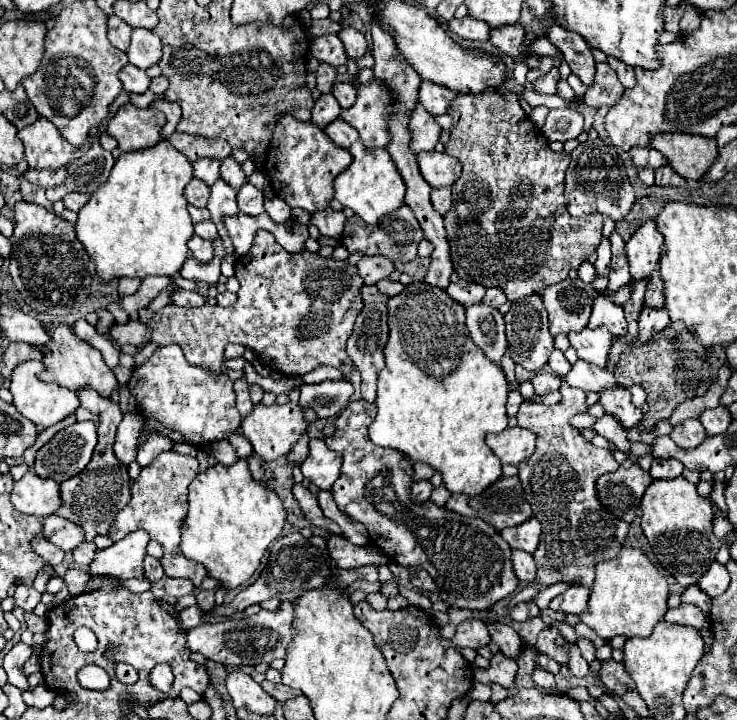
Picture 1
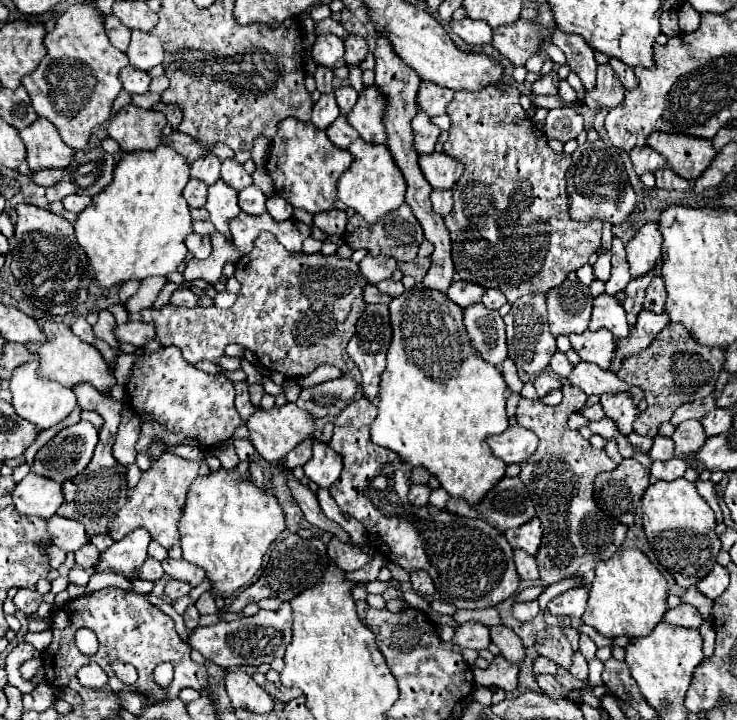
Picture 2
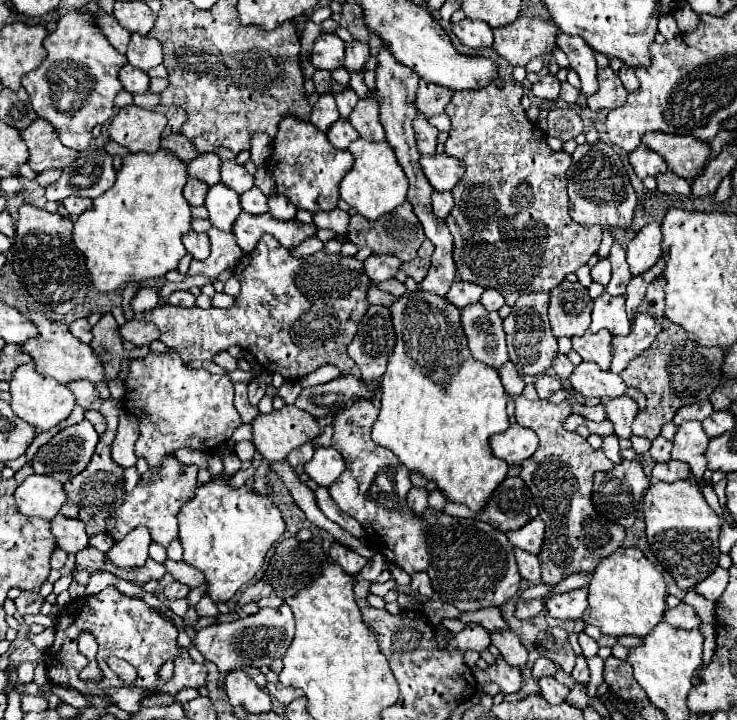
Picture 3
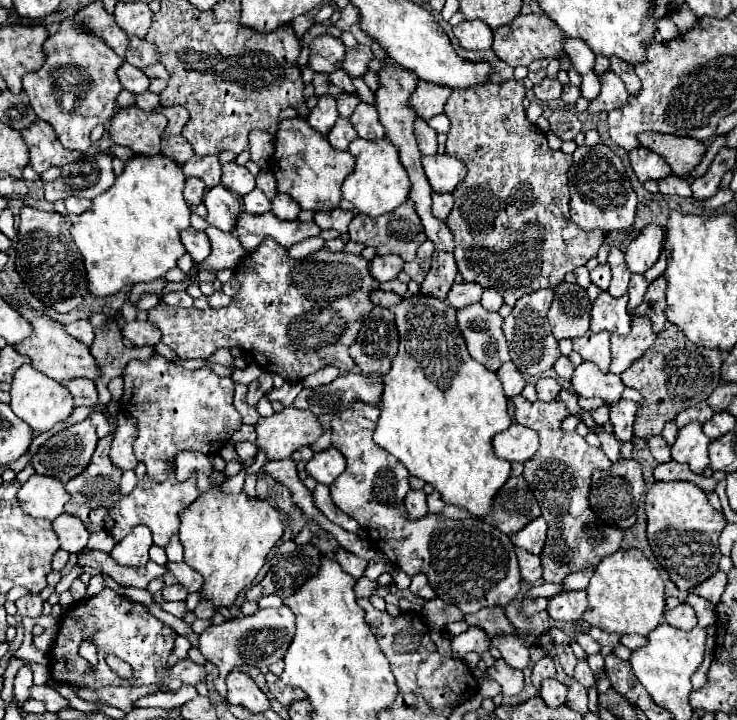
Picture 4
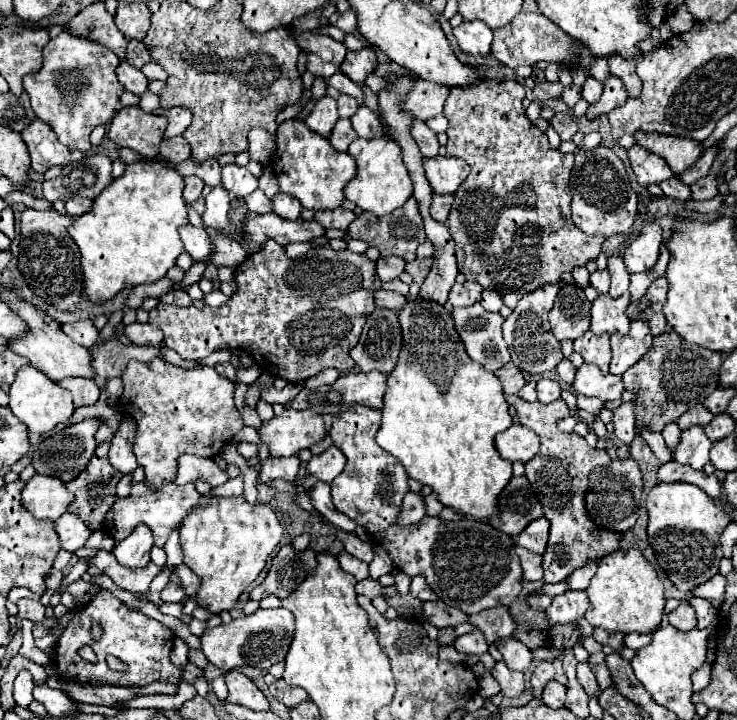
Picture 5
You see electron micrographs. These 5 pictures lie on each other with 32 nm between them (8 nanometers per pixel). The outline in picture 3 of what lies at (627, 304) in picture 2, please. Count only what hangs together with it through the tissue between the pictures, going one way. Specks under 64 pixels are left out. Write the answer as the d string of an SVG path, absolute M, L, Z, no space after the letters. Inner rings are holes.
M660 258L660 262L656 262L656 266L658 266L658 268L648 270L648 274L632 276L632 280L630 280L628 288L626 288L626 312L628 312L630 322L636 318L636 310L638 310L638 306L640 306L642 300L644 300L646 286L650 284L650 280L654 280L658 274L662 274L662 270L664 270L664 258Z

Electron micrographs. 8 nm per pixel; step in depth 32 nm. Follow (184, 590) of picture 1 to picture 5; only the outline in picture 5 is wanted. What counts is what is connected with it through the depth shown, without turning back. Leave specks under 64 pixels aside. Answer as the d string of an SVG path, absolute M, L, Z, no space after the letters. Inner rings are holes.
M168 582L166 588L160 592L160 598L162 598L162 602L182 602L184 590L182 590L182 586L178 586L174 582Z

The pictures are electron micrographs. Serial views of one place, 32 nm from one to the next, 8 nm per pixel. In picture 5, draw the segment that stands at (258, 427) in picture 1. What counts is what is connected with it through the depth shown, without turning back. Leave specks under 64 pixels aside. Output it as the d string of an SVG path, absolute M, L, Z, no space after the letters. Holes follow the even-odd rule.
M286 408L282 416L274 416L260 428L262 442L270 446L270 456L294 456L300 450L306 450L312 444L322 442L326 434L328 434L326 424L320 414L312 410L294 410L294 408Z

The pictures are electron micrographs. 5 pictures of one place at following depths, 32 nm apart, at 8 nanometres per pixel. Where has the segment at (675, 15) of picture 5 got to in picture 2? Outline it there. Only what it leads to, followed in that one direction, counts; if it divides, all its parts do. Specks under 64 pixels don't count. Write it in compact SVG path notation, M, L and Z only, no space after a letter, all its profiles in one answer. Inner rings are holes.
M686 2L680 6L678 10L678 24L680 24L680 32L686 34L686 32L692 32L698 28L700 24L700 14L696 14L696 10Z

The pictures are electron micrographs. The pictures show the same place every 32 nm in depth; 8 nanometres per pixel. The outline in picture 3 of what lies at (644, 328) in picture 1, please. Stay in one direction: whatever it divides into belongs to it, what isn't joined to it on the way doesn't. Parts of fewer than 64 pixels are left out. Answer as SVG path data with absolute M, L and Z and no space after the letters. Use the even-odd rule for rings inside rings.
M638 314L628 336L612 338L612 356L614 358L612 358L610 370L614 374L620 374L632 358L640 356L646 348L650 348L650 344L654 342L654 338L660 330L662 330L662 324L656 324L656 320L652 316Z

